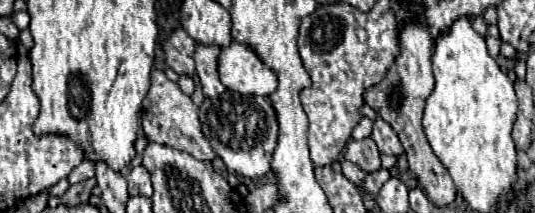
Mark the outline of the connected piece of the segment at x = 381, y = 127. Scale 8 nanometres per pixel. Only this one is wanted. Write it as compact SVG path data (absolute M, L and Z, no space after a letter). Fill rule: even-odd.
M381 117L375 119L375 125L373 125L373 133L371 133L371 139L377 143L379 151L385 153L385 155L401 155L403 153L403 147L397 139L397 133L391 129L391 125L387 121L383 121Z

